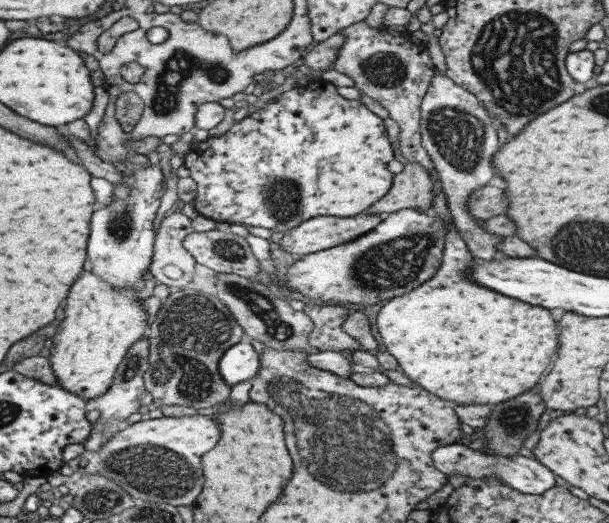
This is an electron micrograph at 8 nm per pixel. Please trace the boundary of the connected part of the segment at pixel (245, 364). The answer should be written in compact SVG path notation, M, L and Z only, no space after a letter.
M247 339L230 346L218 360L218 373L227 386L247 380L258 369L259 352L257 346Z

